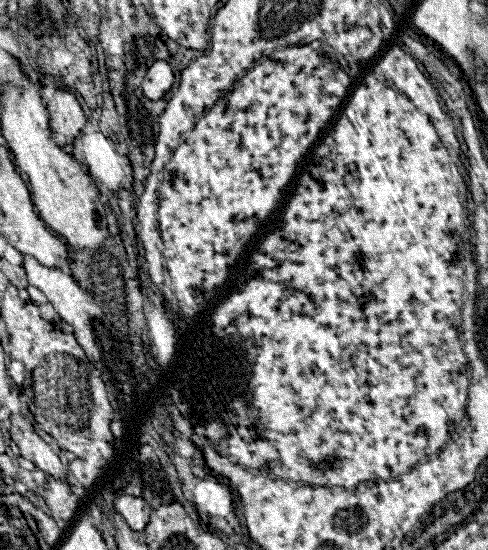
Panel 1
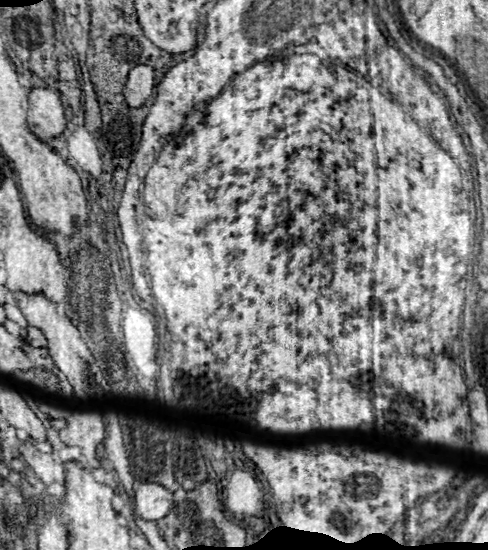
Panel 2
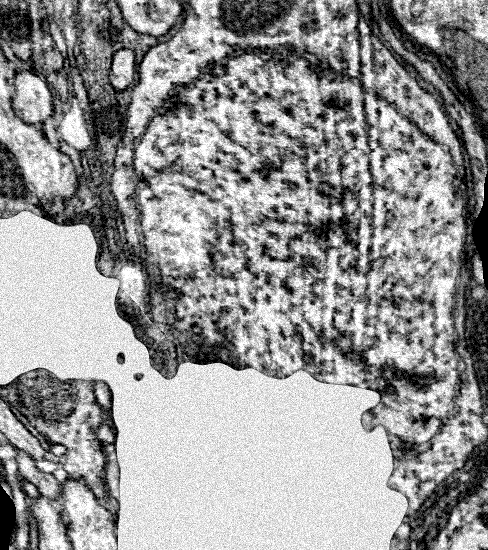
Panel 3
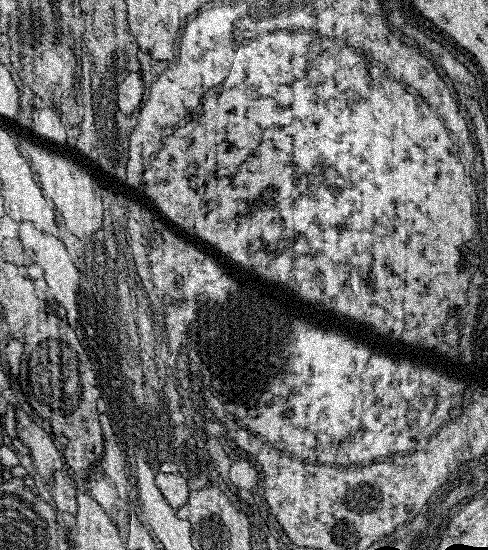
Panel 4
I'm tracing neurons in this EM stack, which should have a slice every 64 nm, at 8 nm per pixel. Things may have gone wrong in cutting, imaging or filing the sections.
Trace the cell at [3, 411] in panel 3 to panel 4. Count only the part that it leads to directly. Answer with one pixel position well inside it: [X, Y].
[44, 451]

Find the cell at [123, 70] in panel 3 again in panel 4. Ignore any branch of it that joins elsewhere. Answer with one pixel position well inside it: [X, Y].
[131, 94]

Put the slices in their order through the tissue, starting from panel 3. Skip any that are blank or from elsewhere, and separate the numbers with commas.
3, 2, 1, 4

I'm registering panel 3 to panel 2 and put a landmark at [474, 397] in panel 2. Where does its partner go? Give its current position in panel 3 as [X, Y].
[466, 371]

